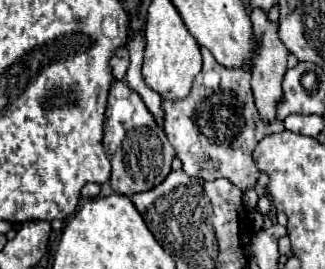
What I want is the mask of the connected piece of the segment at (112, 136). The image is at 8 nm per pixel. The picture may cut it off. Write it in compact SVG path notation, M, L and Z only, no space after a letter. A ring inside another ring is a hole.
M114 82L110 88L110 96L108 96L108 110L106 110L106 122L108 128L104 130L102 136L102 146L108 154L108 160L112 164L112 180L124 180L124 176L128 174L134 182L134 186L112 186L114 192L124 194L124 196L132 196L138 192L146 192L152 190L154 186L162 184L166 180L166 176L172 170L172 160L174 160L174 148L166 138L166 132L162 130L162 126L154 120L154 116L150 114L150 110L146 108L146 104L142 102L142 98L130 90L126 86L126 82ZM120 100L128 100L134 106L134 112L130 118L112 118L112 106ZM116 126L122 126L124 134L120 134L120 130ZM118 174L118 176L116 176Z

